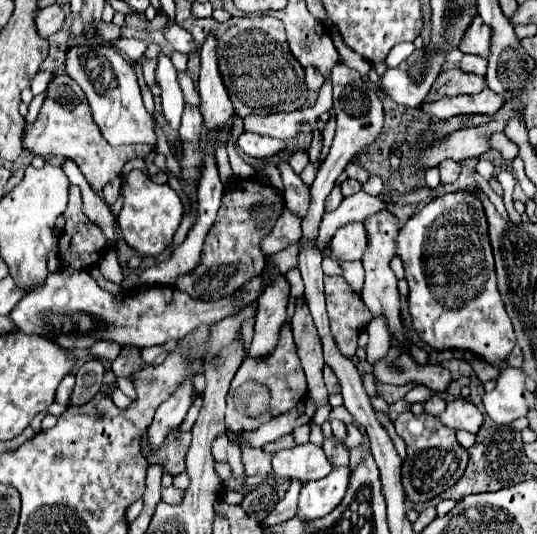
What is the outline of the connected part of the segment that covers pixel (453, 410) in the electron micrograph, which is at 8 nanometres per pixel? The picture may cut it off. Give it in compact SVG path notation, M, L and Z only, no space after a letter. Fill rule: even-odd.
M462 398L448 402L446 410L438 418L442 420L444 426L452 430L468 430L472 434L476 434L484 422L482 412L472 402Z

